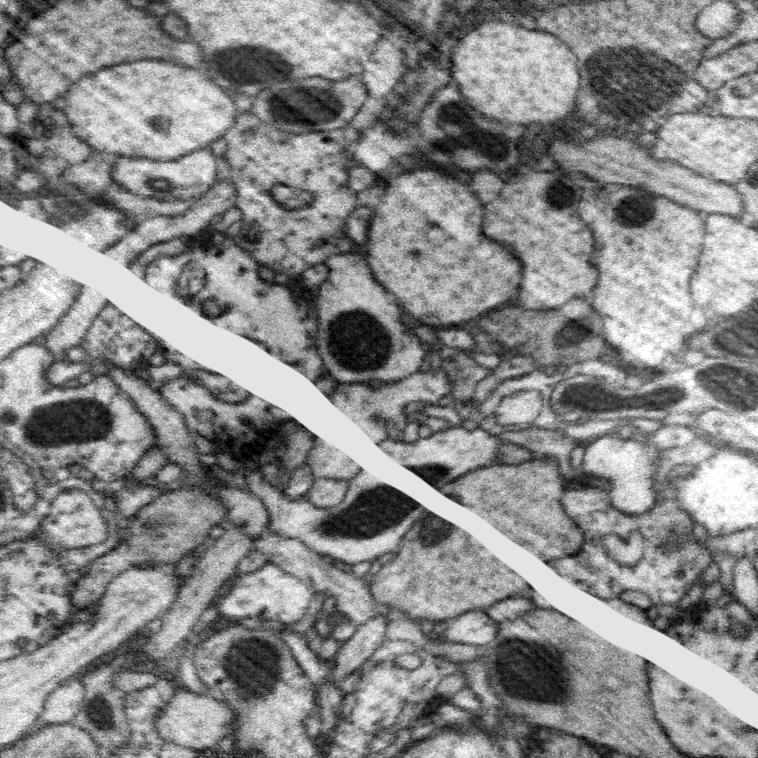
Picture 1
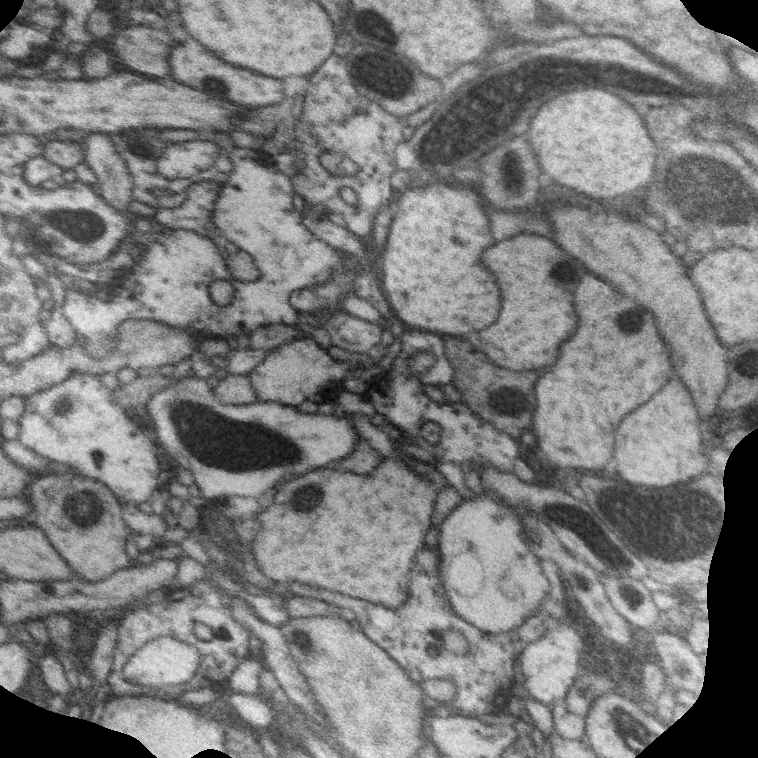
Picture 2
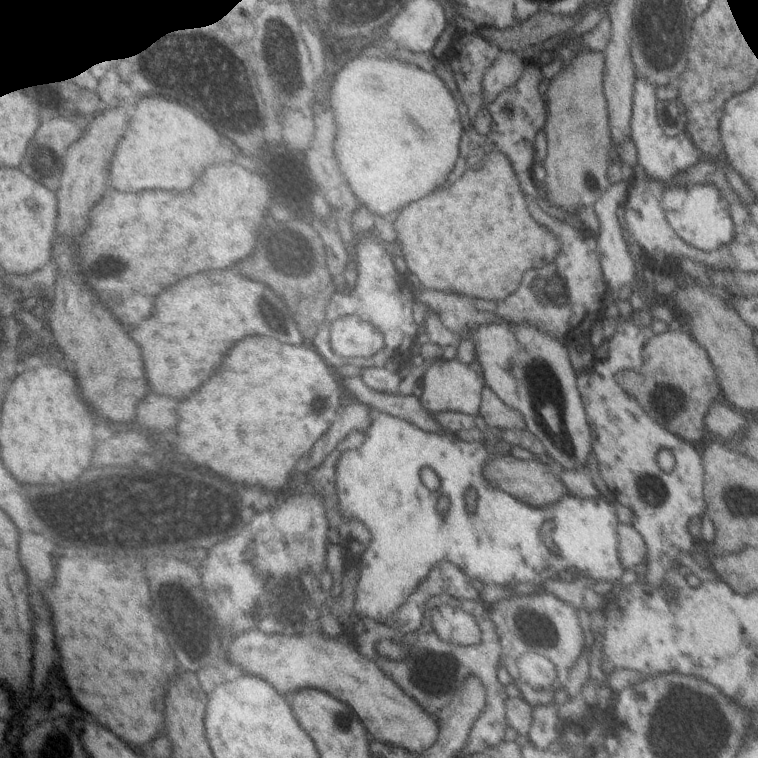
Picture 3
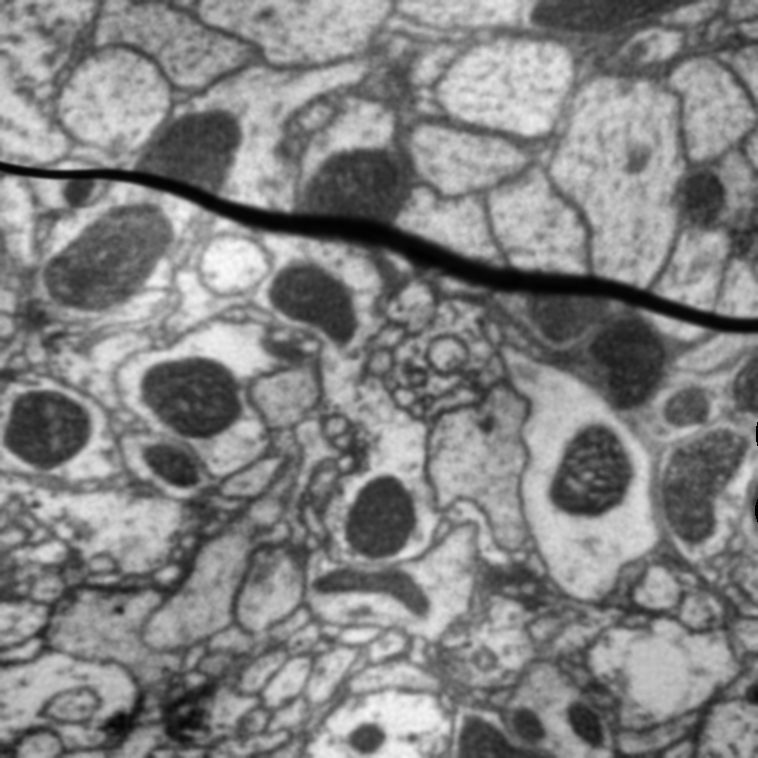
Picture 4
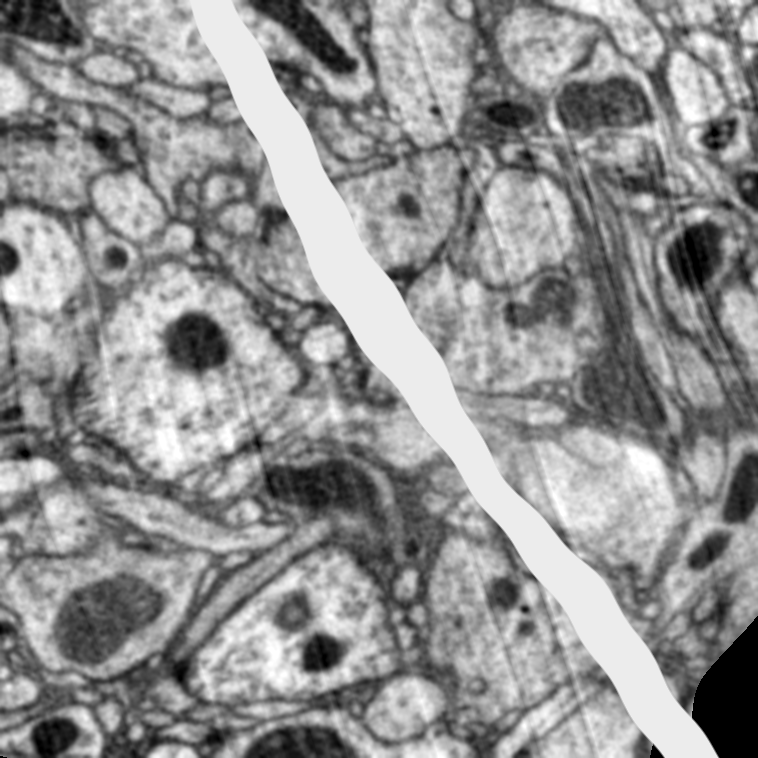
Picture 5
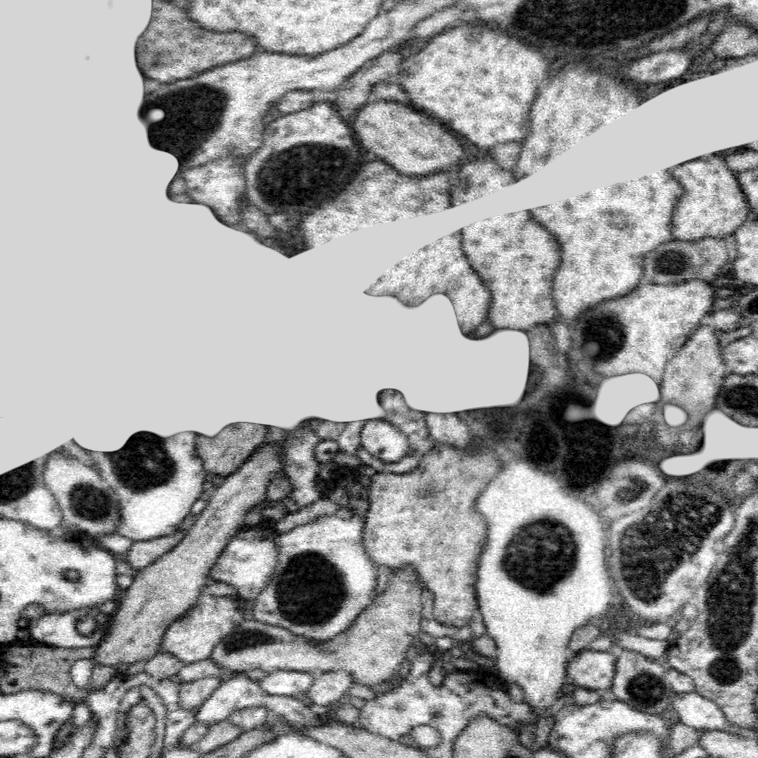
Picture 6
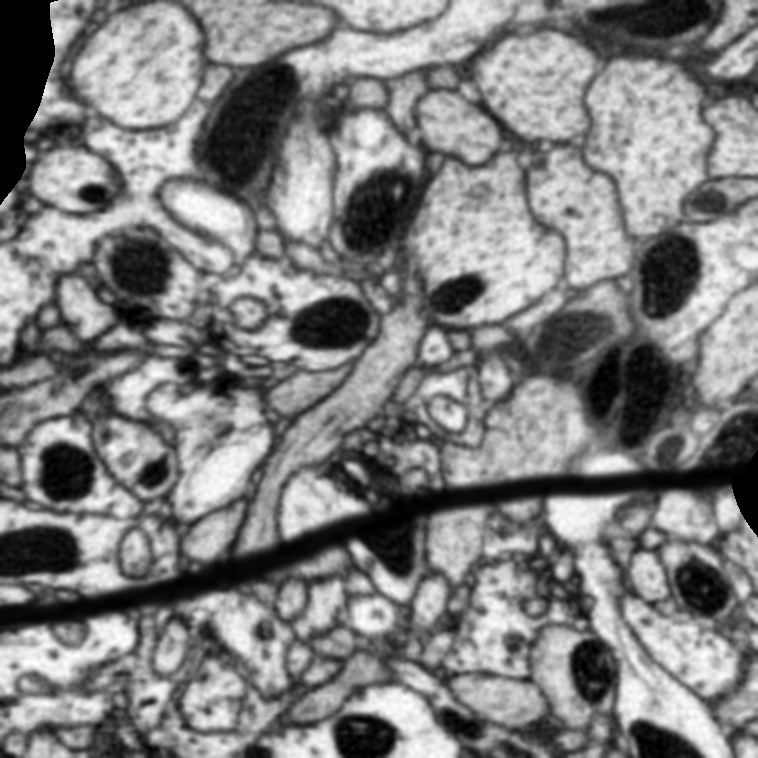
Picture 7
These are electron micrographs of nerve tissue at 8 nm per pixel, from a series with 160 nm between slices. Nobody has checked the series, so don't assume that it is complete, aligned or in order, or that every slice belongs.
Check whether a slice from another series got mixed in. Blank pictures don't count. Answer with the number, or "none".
5

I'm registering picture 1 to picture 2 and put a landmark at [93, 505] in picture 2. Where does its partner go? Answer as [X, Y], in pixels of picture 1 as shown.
[260, 647]

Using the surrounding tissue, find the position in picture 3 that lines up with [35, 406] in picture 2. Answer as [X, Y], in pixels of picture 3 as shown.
[674, 509]

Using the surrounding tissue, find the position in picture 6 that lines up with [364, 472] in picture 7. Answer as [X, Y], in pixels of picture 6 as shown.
[293, 509]

